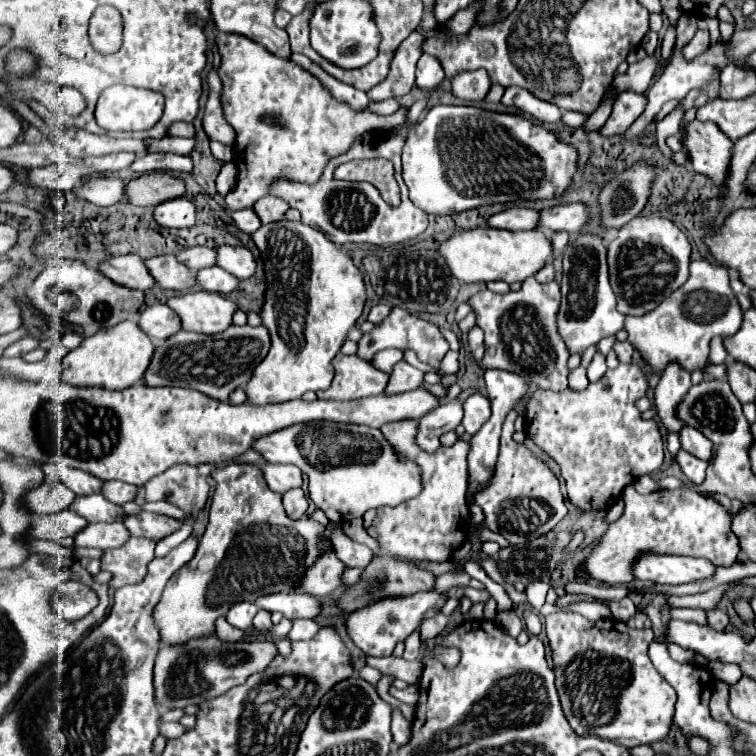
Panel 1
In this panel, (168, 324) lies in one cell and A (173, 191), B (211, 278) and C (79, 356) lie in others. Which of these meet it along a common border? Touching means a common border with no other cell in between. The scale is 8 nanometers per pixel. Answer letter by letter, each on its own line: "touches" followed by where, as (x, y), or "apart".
A: apart
B: apart
C: touches (143, 330)

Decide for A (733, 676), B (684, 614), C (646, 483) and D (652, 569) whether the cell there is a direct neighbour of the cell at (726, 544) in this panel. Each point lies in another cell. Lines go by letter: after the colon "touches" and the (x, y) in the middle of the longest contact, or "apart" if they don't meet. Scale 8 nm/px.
A: apart
B: apart
C: touches (642, 493)
D: touches (669, 554)

